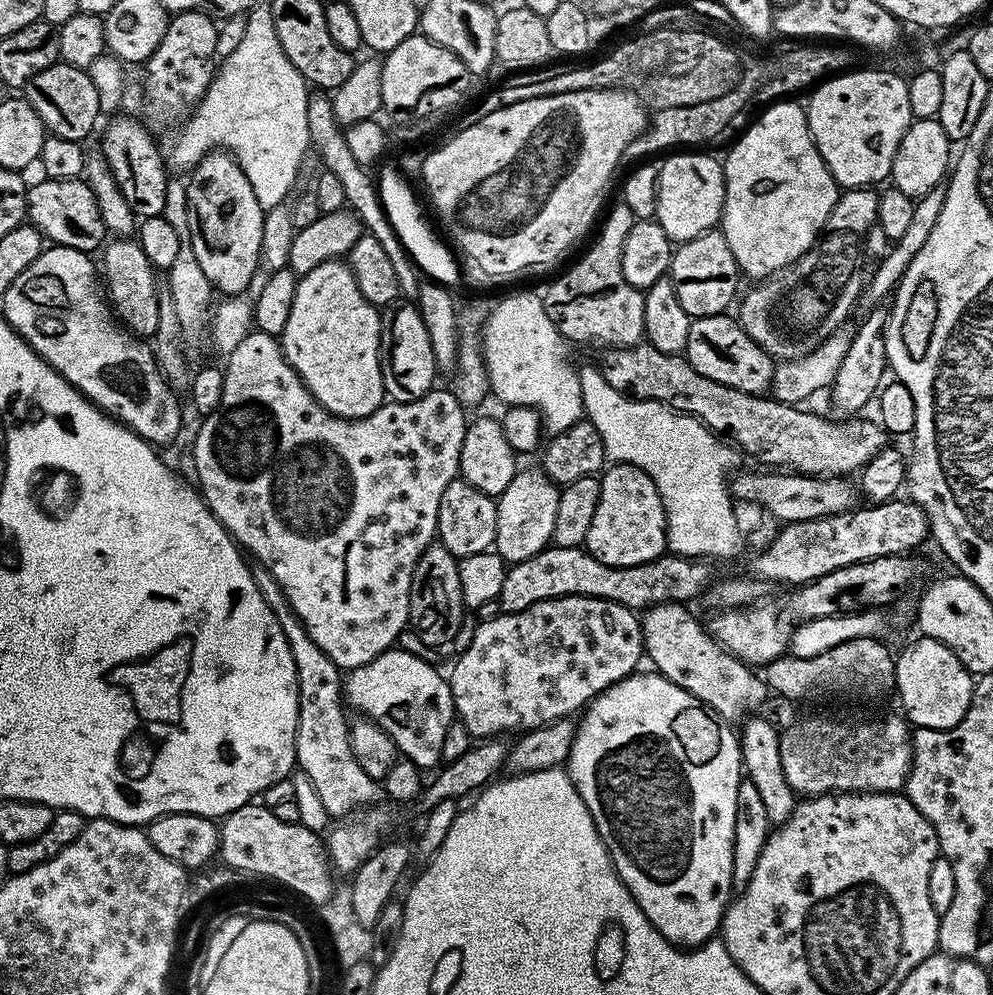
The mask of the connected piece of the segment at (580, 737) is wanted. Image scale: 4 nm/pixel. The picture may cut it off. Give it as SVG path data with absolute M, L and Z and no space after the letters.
M648 670L645 676L640 675L633 674L625 680L619 680L617 684L607 688L602 695L595 696L591 704L583 709L576 724L573 744L570 746L566 761L566 771L572 779L572 785L578 790L586 810L590 810L592 821L600 835L600 841L608 847L608 857L612 859L612 867L619 873L620 881L627 886L628 893L638 902L642 914L646 914L649 922L670 943L684 950L695 950L721 931L724 913L728 910L730 897L734 892L732 881L734 814L738 810L738 786L742 779L740 741L737 733L735 731L732 733L728 729L731 727L725 721L713 715L701 700L694 698L686 690L682 690L682 686L674 686L674 682L670 682L665 676L652 670Z

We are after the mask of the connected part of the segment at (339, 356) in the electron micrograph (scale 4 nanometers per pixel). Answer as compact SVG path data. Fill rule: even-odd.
M339 259L327 260L322 266L314 266L310 274L299 277L290 319L278 339L288 364L298 373L313 398L332 416L357 420L374 414L374 410L385 403L384 379L380 369L380 318L377 305L362 298L362 290L358 290L358 282L347 263Z

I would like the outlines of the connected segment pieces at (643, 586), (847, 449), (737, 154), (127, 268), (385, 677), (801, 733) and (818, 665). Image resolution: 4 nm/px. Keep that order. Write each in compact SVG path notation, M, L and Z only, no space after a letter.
M549 546L543 548L538 554L534 554L534 558L526 558L521 564L513 564L509 567L506 582L502 582L498 607L500 607L501 613L521 612L543 600L557 600L563 596L593 596L610 602L618 602L633 610L647 610L656 604L684 604L689 602L688 600L694 599L695 596L702 595L708 587L710 587L709 589L713 587L711 566L713 567L704 558L665 554L657 560L651 560L645 564L619 568L598 562L598 558L594 558L583 547L557 548Z
M647 342L632 348L613 348L603 354L602 371L614 390L637 400L656 400L675 412L695 416L710 431L731 441L743 455L745 452L753 456L760 466L783 466L806 476L848 478L851 472L859 473L874 454L886 447L886 433L875 419L848 418L831 424L816 412L799 412L788 404L792 402L767 400L767 395L734 390L702 378L683 355L663 352Z
M784 98L781 104L772 104L756 120L756 125L733 146L728 152L728 157L723 157L724 166L724 215L722 217L722 231L726 242L730 242L730 250L734 254L736 264L740 267L741 273L745 277L753 276L753 281L759 282L774 273L787 268L788 265L795 263L810 251L816 243L821 232L824 231L824 224L830 218L834 210L836 200L839 198L841 189L838 187L835 178L830 174L826 162L818 154L814 138L808 129L808 113L803 103L795 104L794 99Z
M116 238L112 242L112 245L109 243L103 249L104 268L102 264L102 276L106 281L106 296L110 307L129 332L141 338L151 338L158 330L157 273L146 254L142 254L142 246L135 239Z
M393 646L369 664L351 669L342 681L343 699L361 708L361 713L379 726L417 768L427 770L441 763L443 739L454 721L452 686L422 657Z
M903 715L855 720L852 716L804 716L780 732L782 770L793 792L804 798L834 792L900 792L912 769L912 732Z
M863 636L842 642L814 658L798 658L791 654L777 657L762 668L762 679L769 689L788 700L808 700L819 692L861 692L864 696L892 696L896 687L896 662L883 639L875 636Z

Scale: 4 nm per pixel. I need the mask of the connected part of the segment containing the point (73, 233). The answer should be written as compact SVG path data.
M40 178L36 185L33 183L28 190L26 220L32 227L38 229L45 241L61 248L73 248L79 252L92 254L95 253L96 247L99 249L105 243L106 229L102 220L102 214L99 213L98 202L95 200L94 192L84 178L77 178L75 180Z

